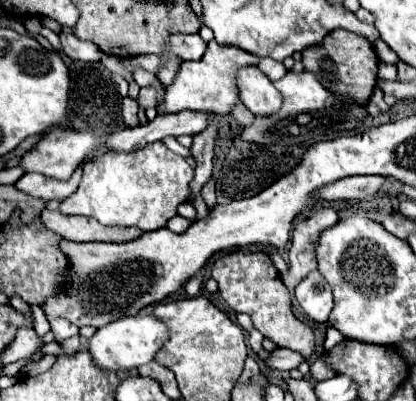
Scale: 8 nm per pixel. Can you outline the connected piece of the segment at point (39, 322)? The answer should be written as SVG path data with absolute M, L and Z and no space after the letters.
M31 305L30 307L34 317L34 329L36 333L42 337L50 330L49 322L41 307L36 305Z

